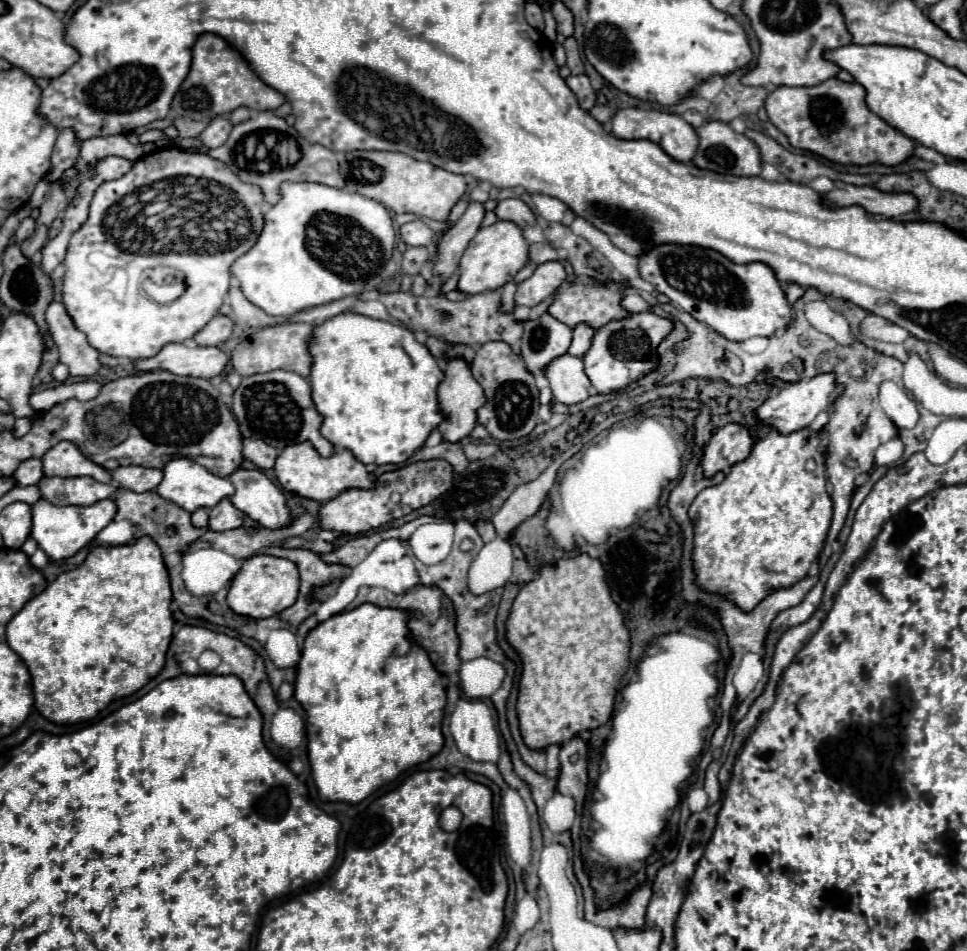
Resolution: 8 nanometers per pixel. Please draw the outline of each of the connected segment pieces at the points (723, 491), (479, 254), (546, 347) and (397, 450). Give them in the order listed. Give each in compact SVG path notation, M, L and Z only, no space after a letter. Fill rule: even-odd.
M809 428L791 434L771 430L753 446L749 458L733 466L721 484L709 486L697 494L689 508L689 516L695 524L693 564L697 570L697 582L703 588L725 594L743 610L753 610L771 590L791 586L807 576L813 560L823 548L833 514L833 502L827 492L825 452L817 450L819 442L821 434L811 432ZM809 458L817 460L813 472L805 470Z
M499 220L489 228L481 228L461 258L457 288L465 294L481 294L505 286L527 264L527 248L521 228L513 222Z
M549 312L541 314L537 320L525 322L525 334L521 344L521 358L529 372L545 370L547 362L567 352L571 342L571 328L557 322Z
M341 312L329 320L325 320L323 324L315 326L311 332L311 338L307 340L309 346L309 354L311 354L311 374L309 374L309 384L311 384L311 398L313 404L317 408L317 412L323 418L321 424L321 434L323 438L327 438L333 446L341 446L353 452L353 456L363 462L363 464L403 464L415 450L419 450L423 446L423 442L427 440L427 436L431 434L433 428L439 426L441 422L441 414L439 414L439 406L437 406L437 384L443 378L443 372L437 364L437 360L431 356L431 352L425 348L425 344L417 341L415 334L411 330L407 330L405 326L387 322L387 320L373 320L369 316L363 314L355 314L355 312Z

